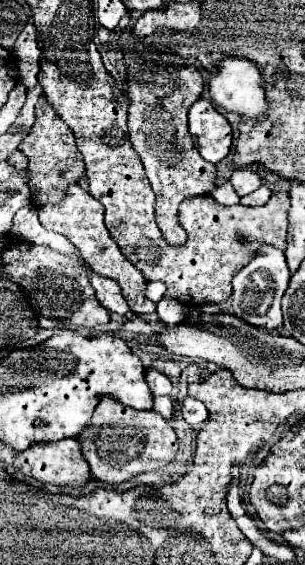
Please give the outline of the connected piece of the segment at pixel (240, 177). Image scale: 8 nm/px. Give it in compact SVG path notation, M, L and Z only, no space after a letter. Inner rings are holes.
M235 169L231 175L231 185L235 187L235 193L239 197L249 195L251 191L255 191L261 185L261 177L255 171L249 169Z

